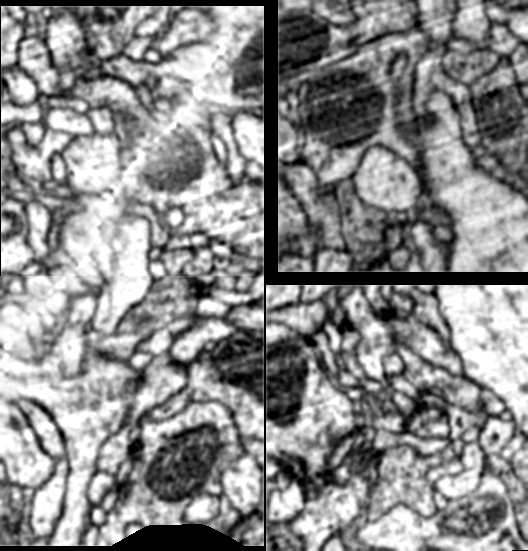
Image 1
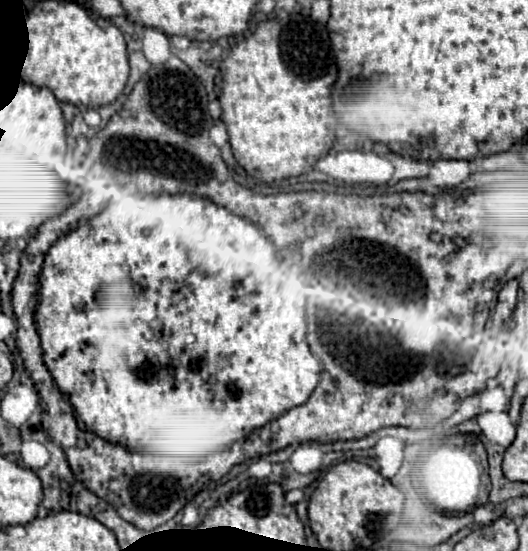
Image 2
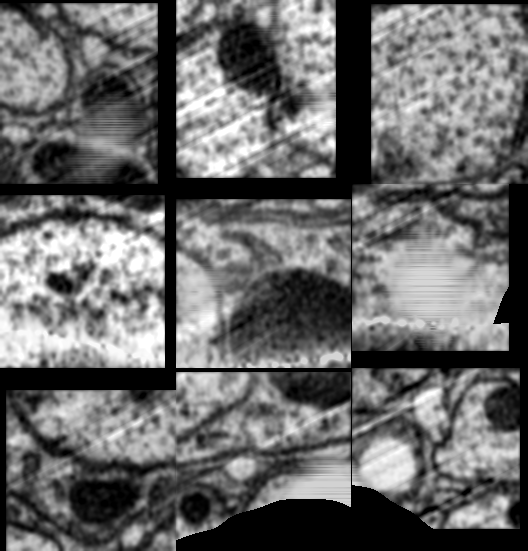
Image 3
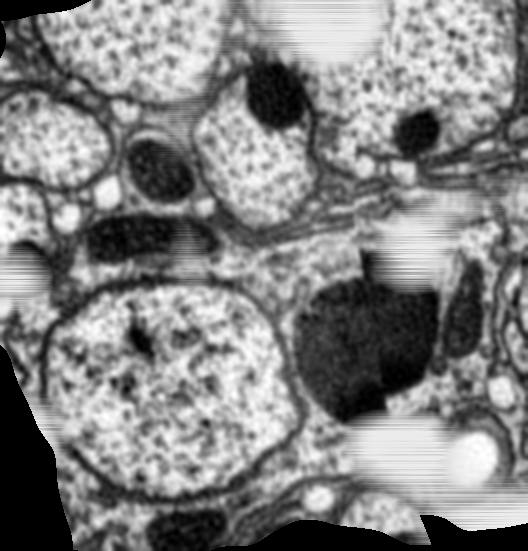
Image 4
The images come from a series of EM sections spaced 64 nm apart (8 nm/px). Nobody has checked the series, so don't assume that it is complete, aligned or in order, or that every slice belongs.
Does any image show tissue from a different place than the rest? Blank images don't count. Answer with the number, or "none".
1

